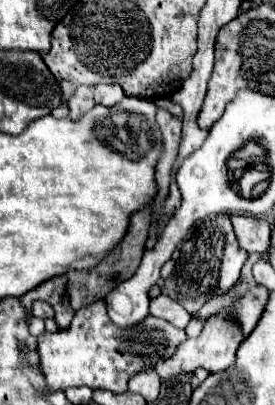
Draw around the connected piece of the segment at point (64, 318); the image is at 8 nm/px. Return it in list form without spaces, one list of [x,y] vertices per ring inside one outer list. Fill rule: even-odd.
[[[58,296],[58,308],[54,306],[54,310],[56,310],[56,324],[58,324],[58,328],[60,330],[66,330],[68,326],[70,326],[70,322],[72,322],[72,316],[74,316],[74,310],[72,310],[72,306],[70,306],[70,302],[68,300],[64,300],[64,304],[60,302],[60,296]],[[62,304],[62,306],[60,306]]]

